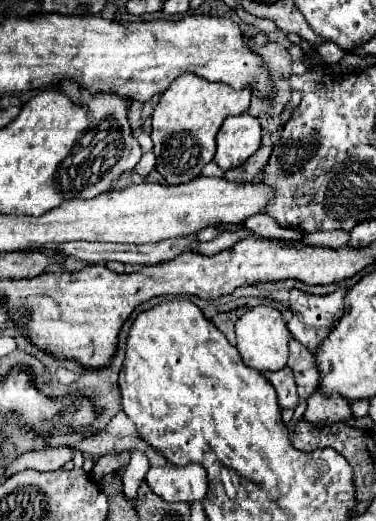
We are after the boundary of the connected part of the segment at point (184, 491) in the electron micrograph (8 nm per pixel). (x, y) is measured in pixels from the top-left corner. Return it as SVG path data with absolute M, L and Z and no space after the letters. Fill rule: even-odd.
M200 464L152 466L146 484L166 502L196 502L206 496L208 480Z

